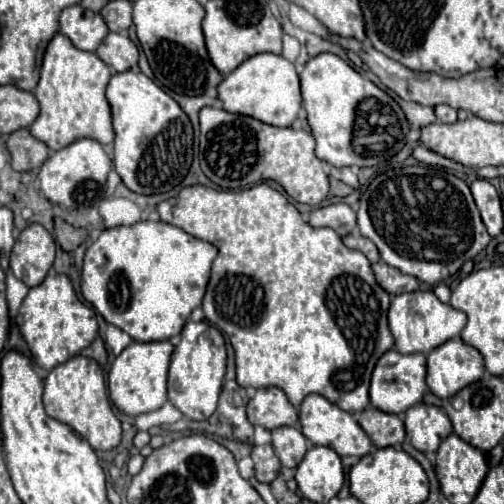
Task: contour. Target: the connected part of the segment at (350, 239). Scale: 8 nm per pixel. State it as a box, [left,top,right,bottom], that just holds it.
[342,233,380,263]

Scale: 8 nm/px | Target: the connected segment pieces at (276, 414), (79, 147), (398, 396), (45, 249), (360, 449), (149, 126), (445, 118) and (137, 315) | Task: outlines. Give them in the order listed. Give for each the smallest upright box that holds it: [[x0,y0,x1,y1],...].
[[248,387,298,431],[40,139,112,209],[370,349,426,413],[10,223,56,287],[300,393,372,457],[106,71,192,195],[434,105,456,123],[82,221,218,341]]

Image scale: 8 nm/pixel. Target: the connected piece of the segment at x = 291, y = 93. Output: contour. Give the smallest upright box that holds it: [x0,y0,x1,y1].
[218,53,302,127]

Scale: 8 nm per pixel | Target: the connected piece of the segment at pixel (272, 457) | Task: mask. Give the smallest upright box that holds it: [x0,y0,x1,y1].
[252,445,280,483]

